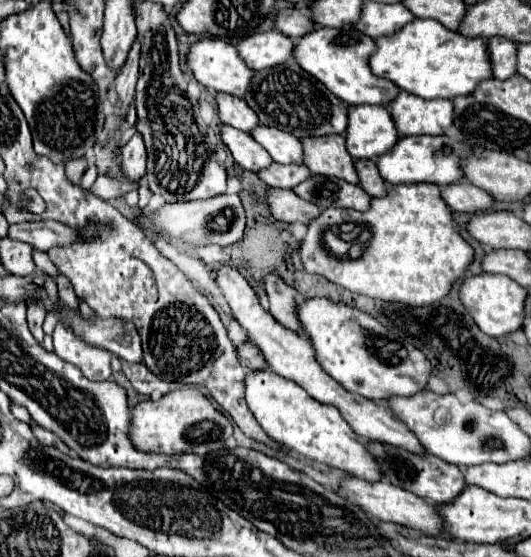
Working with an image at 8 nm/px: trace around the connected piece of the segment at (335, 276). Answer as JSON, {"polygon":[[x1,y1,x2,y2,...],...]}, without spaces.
{"polygon":[[436,184,394,186,388,196,374,198,368,212,346,210,344,214,346,222,364,222,372,232,358,260,332,256,322,242,318,242,318,234,322,236,320,230,330,226,326,220,320,220,320,224,318,220,310,222,300,246,300,256,308,272,320,274,350,292,408,306,430,306,450,294,454,282,464,276,474,260,474,248,460,236,452,210]]}

